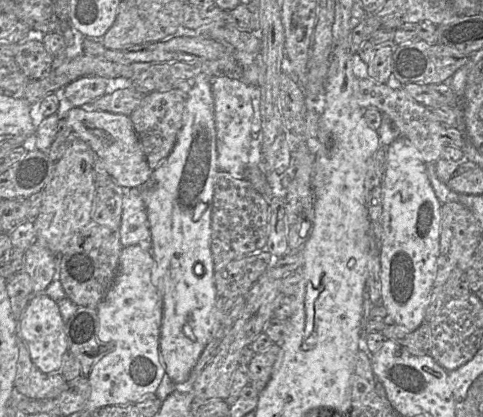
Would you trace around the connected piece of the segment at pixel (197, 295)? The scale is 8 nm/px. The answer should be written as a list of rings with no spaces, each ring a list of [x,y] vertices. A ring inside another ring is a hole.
[[[200,74],[196,76],[194,79],[187,79],[192,88],[186,98],[184,114],[182,119],[182,127],[179,130],[176,143],[168,157],[152,171],[150,179],[145,184],[140,186],[142,188],[142,196],[146,205],[149,226],[152,235],[151,253],[154,258],[154,269],[152,272],[153,282],[159,290],[159,292],[161,293],[163,303],[163,317],[160,332],[161,359],[166,374],[174,383],[184,383],[187,381],[202,351],[211,339],[210,332],[212,327],[212,311],[218,298],[214,281],[214,262],[211,252],[211,220],[213,208],[213,195],[215,176],[219,171],[217,165],[216,127],[214,118],[214,99],[211,88],[211,80],[212,78],[206,76],[205,74]]]

